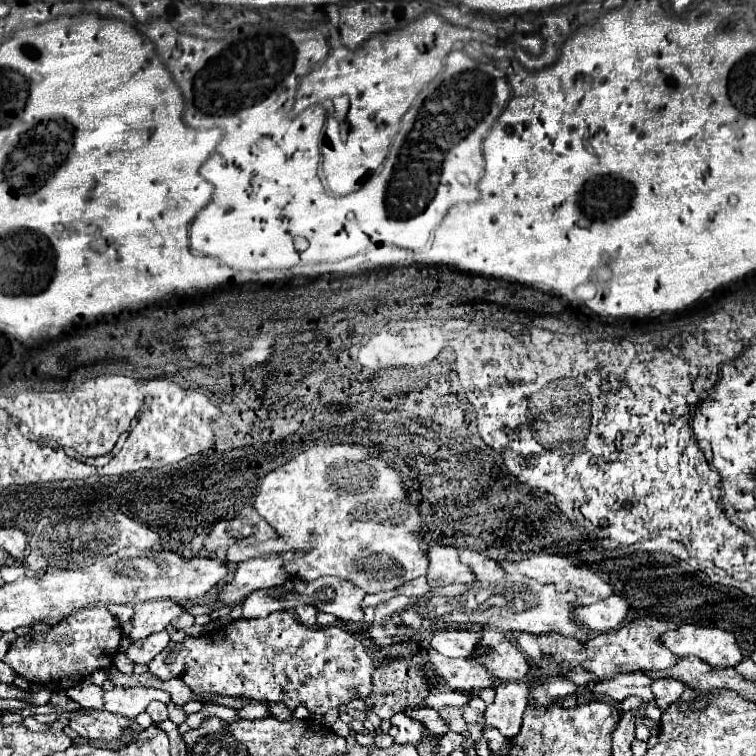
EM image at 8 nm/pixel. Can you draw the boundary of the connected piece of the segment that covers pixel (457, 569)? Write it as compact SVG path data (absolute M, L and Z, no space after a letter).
M431 545L429 553L429 569L427 569L427 583L431 587L443 587L453 583L471 585L475 583L475 575L467 565L459 561L457 549L449 545Z

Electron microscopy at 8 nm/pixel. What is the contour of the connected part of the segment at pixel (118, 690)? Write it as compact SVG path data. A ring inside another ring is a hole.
M113 687L111 691L105 693L103 709L109 713L135 719L139 713L147 709L151 701L169 703L171 693L159 689L147 689L147 687Z

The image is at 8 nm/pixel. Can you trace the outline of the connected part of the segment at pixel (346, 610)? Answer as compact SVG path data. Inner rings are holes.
M319 577L311 583L295 579L295 591L305 595L319 611L333 613L343 621L363 621L361 601L365 591L347 579L339 577Z

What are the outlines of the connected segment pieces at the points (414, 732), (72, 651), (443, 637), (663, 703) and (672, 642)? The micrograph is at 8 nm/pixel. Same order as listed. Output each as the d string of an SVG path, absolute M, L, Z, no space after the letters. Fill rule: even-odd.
M395 713L391 717L391 723L397 725L399 733L397 733L397 743L413 743L417 745L423 737L423 729L425 725L421 721L415 721L415 719L409 719L405 713Z
M105 607L81 609L79 613L67 617L67 621L53 625L47 633L33 633L33 637L17 637L9 645L5 663L29 683L41 687L47 685L47 689L51 691L61 691L87 679L97 669L111 667L113 657L119 651L121 635L123 629L119 621Z
M437 631L431 647L445 657L473 657L481 633L477 631Z
M659 679L659 681L653 681L651 689L655 693L653 703L659 709L667 709L669 705L673 705L679 699L679 695L683 693L685 685L681 681L675 681L675 679Z
M681 625L679 629L663 633L661 641L673 655L695 655L711 667L735 667L743 659L735 637L715 627Z

